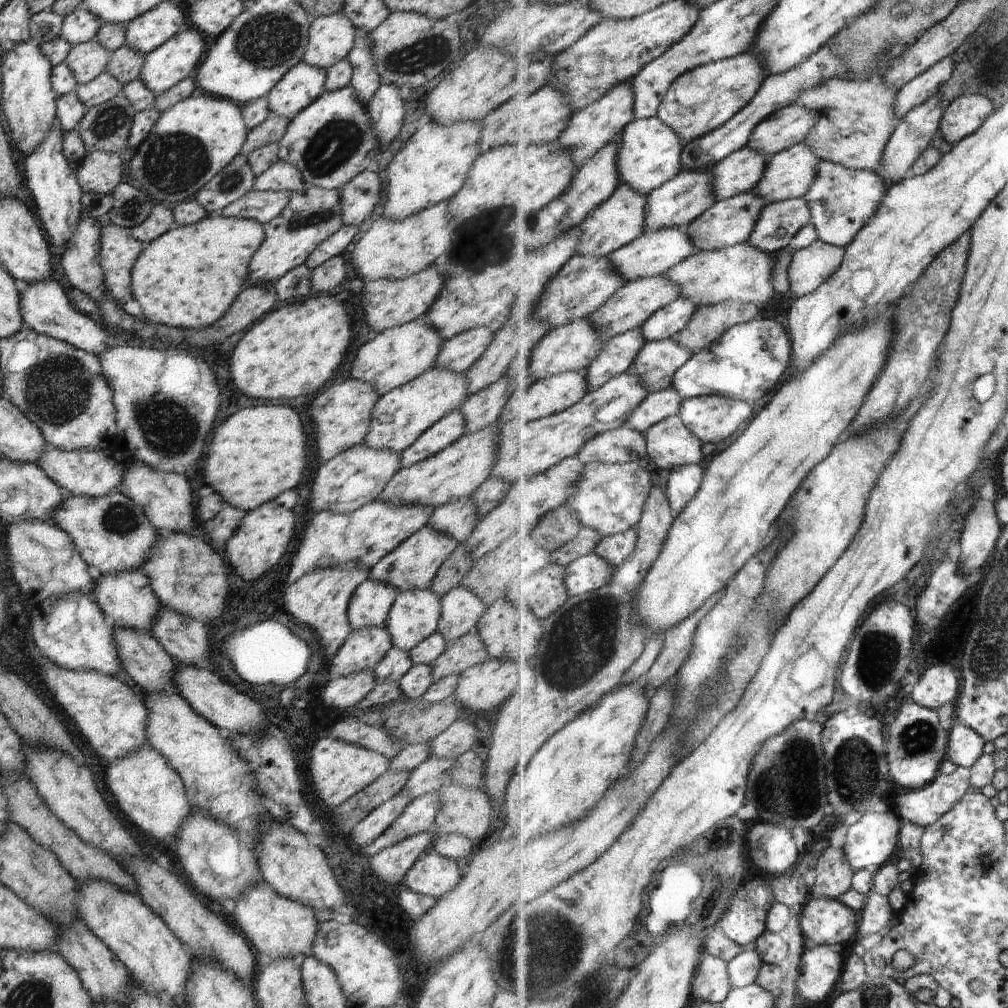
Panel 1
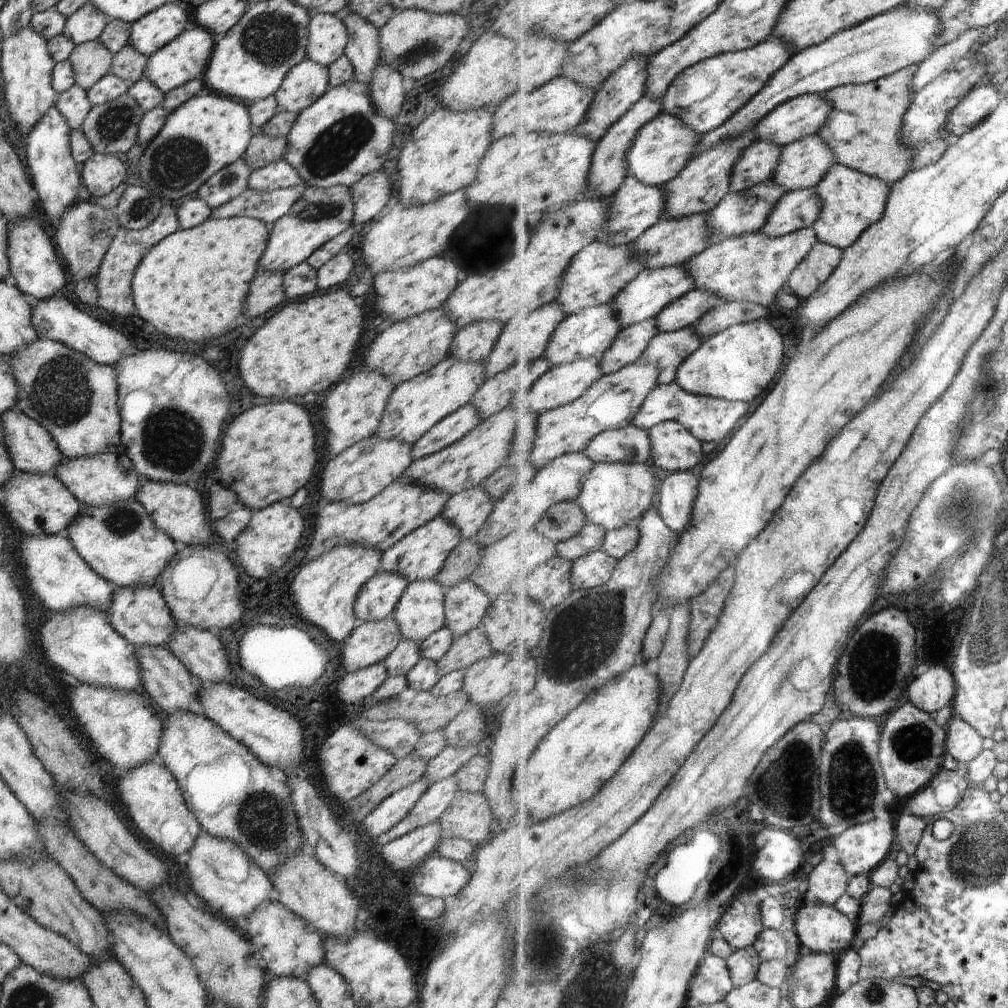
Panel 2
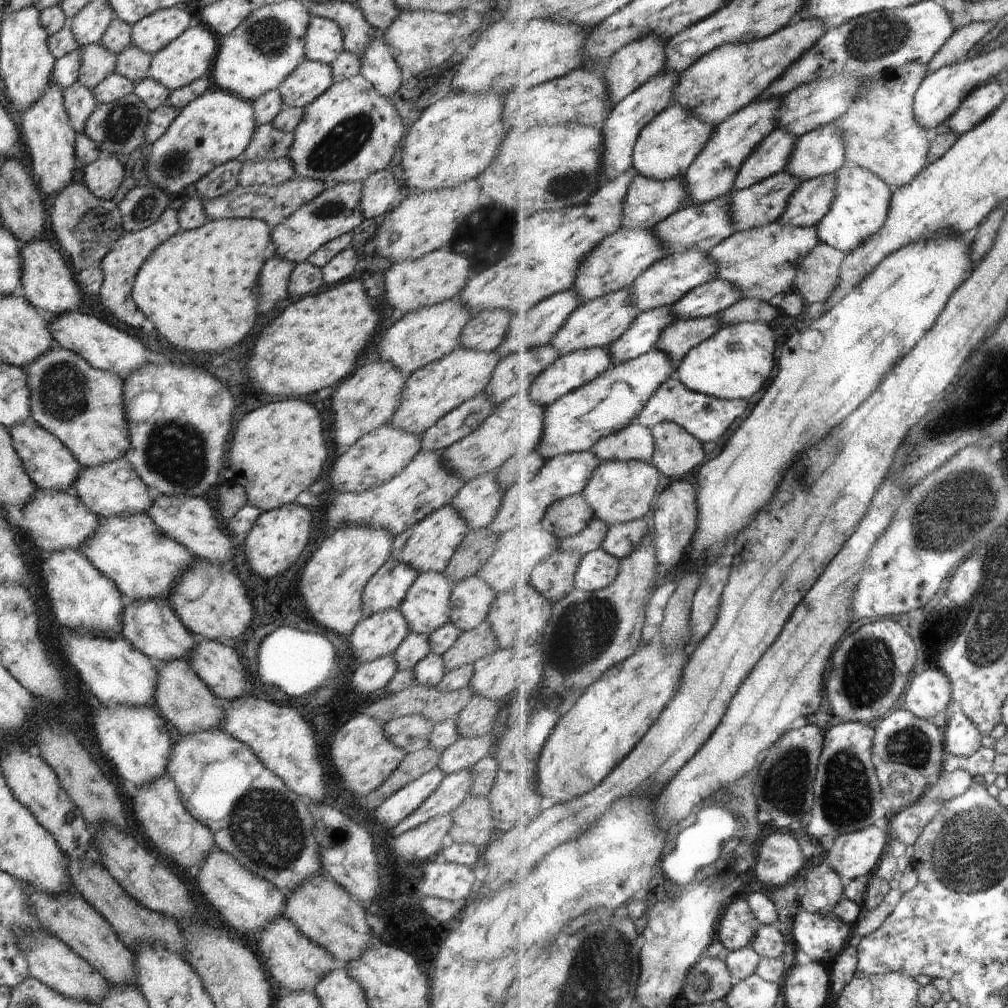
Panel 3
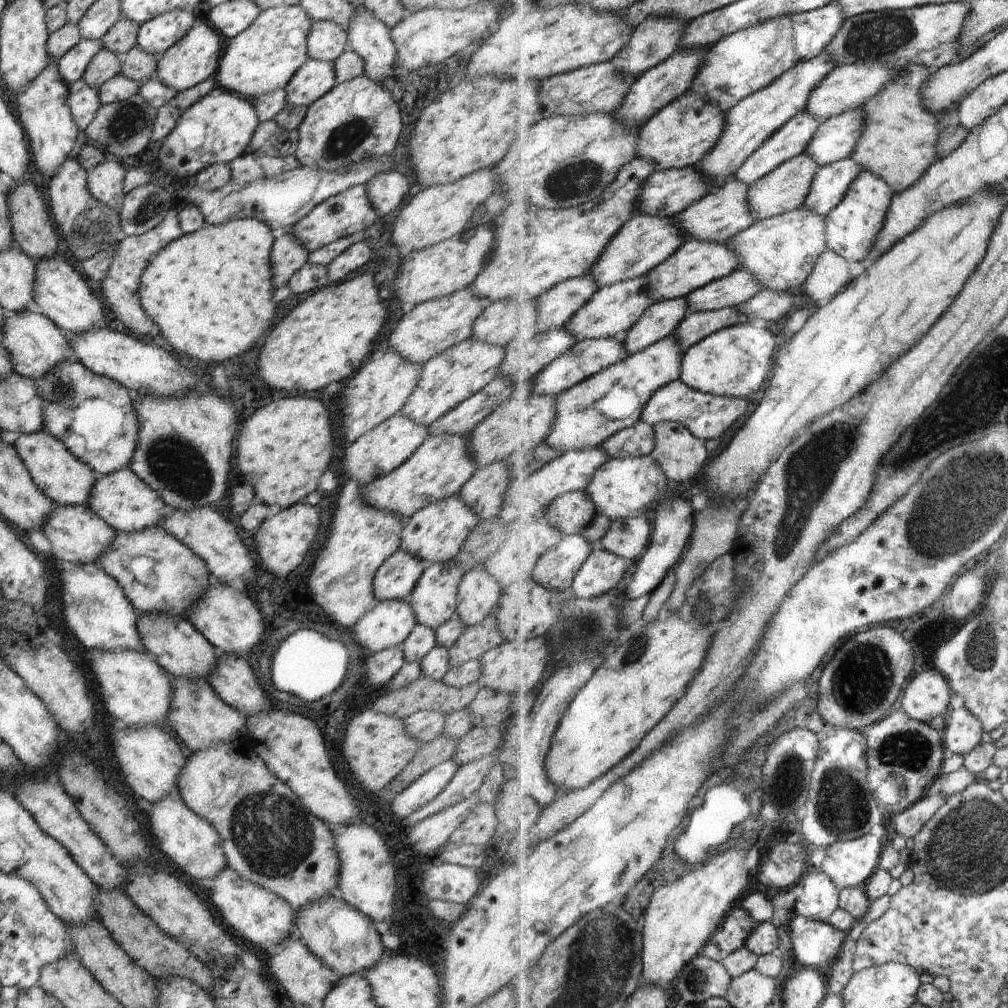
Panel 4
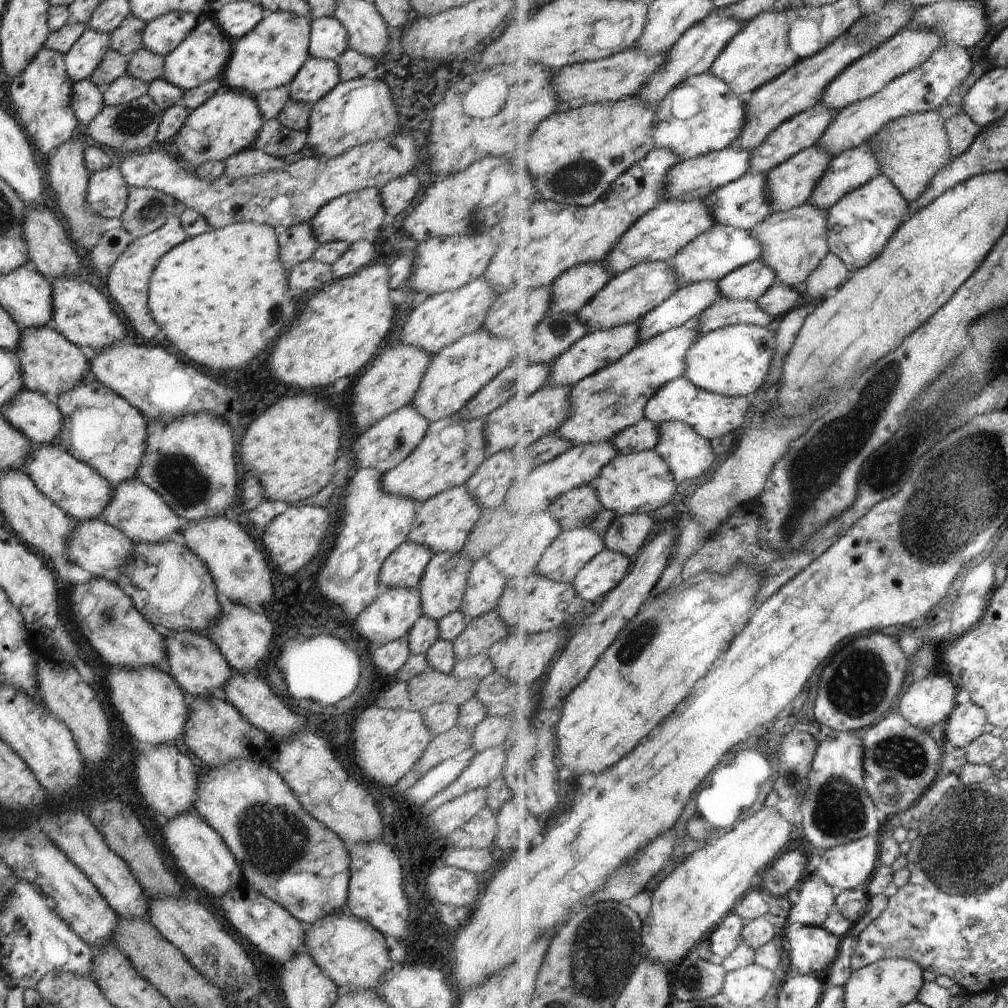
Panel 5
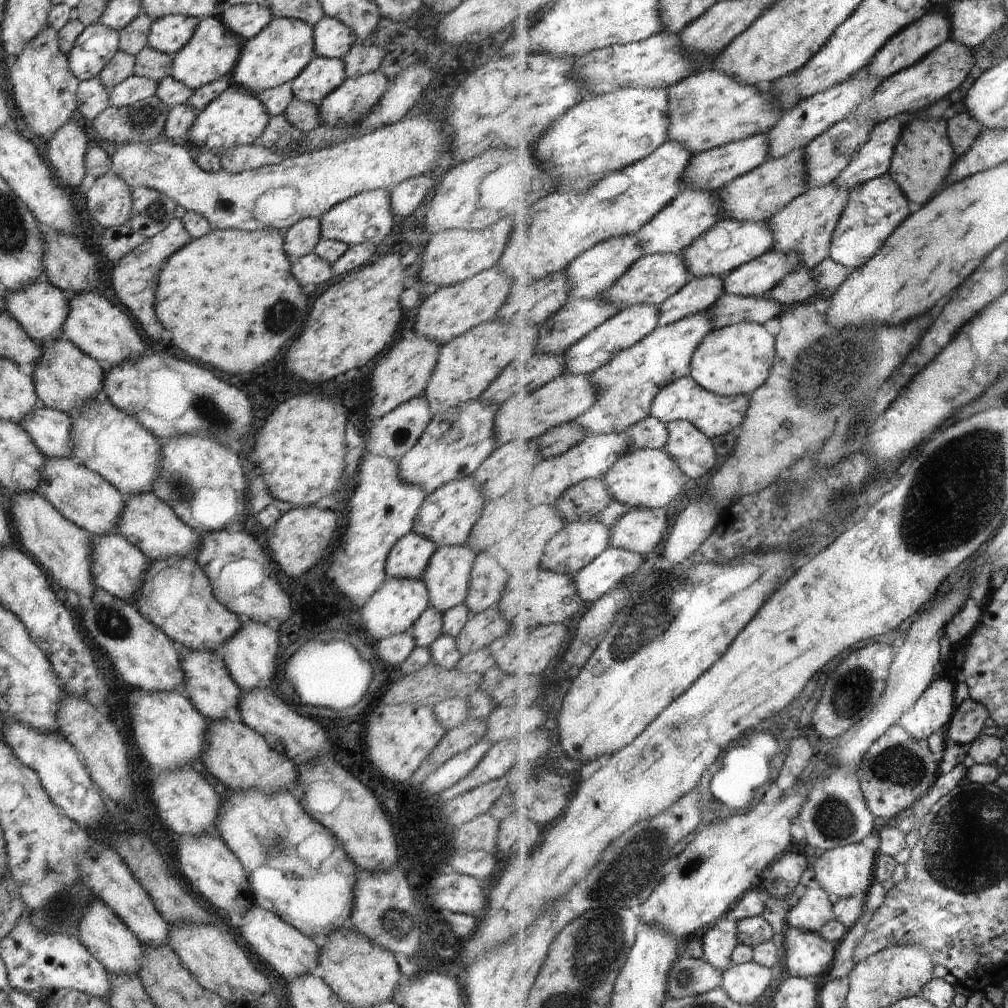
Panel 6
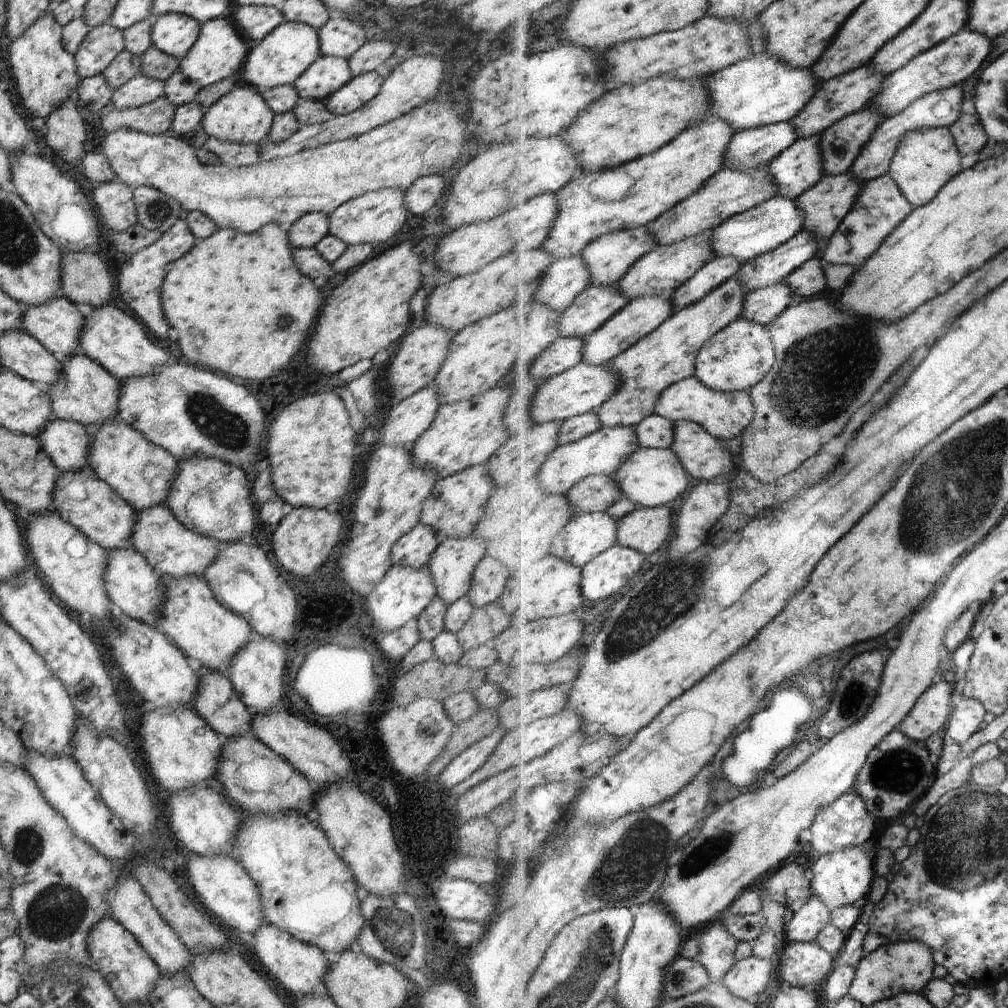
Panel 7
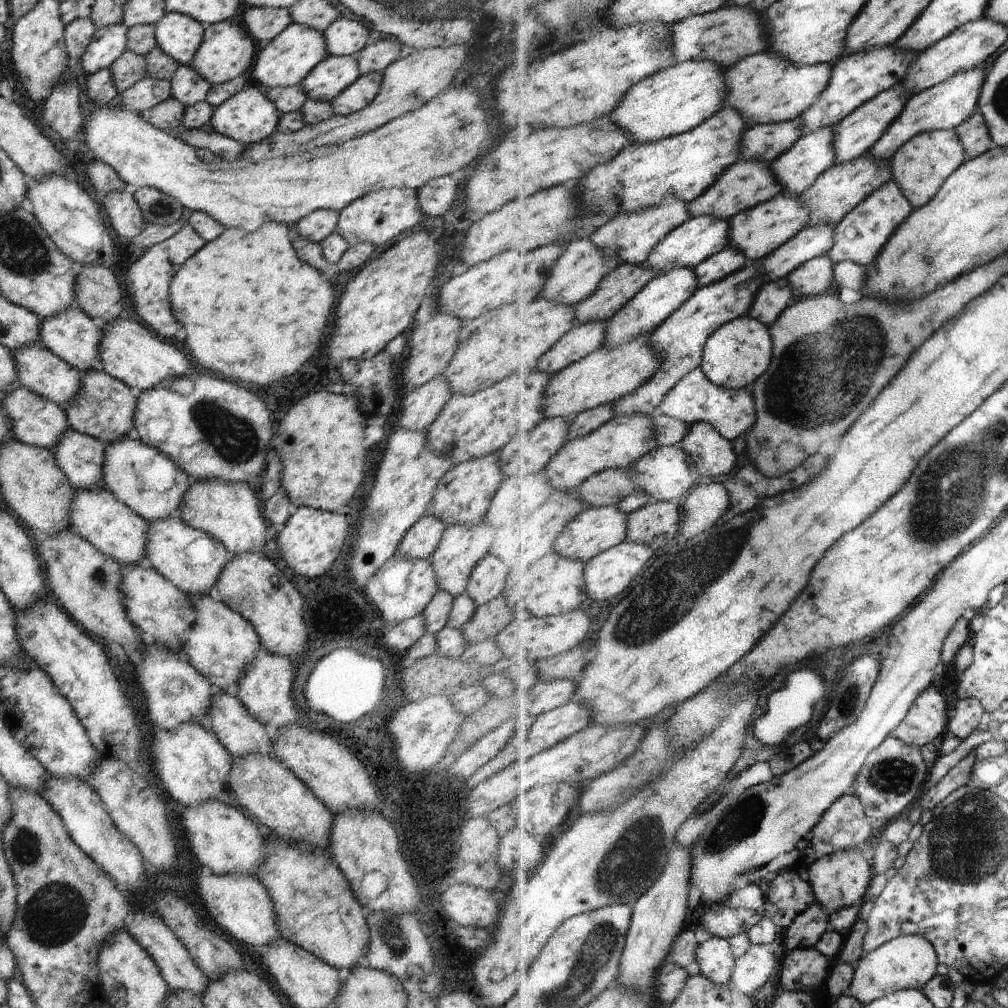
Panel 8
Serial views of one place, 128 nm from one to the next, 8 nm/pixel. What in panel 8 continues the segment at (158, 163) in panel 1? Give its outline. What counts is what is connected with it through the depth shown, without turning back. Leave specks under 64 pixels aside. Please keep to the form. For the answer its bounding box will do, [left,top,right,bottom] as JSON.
[210,82,281,145]

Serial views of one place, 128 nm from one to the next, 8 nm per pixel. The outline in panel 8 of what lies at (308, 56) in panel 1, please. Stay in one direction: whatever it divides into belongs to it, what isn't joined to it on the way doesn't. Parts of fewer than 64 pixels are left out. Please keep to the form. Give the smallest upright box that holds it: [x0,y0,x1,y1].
[323,17,370,56]

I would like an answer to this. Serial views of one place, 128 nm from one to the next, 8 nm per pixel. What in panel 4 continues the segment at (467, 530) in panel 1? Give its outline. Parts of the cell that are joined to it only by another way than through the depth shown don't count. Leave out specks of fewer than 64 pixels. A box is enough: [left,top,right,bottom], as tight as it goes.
[460,460,511,522]

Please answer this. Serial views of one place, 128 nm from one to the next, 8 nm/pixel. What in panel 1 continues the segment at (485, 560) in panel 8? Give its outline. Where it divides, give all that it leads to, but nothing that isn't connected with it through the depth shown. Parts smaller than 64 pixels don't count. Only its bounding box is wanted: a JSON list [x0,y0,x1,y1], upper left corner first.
[437,586,487,643]

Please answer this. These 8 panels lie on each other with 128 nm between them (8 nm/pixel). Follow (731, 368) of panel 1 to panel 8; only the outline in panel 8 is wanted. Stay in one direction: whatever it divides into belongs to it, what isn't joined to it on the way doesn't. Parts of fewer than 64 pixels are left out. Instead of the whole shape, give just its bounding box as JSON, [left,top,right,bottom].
[701,315,774,389]

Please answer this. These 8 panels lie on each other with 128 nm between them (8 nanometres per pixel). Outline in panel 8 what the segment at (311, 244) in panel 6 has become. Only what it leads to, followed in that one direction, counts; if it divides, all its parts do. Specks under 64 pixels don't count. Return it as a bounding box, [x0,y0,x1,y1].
[292,209,339,243]

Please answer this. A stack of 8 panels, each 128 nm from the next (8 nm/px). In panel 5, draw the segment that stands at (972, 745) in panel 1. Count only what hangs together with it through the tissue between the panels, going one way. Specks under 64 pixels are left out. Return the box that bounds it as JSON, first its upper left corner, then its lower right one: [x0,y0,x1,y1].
[948,701,989,746]

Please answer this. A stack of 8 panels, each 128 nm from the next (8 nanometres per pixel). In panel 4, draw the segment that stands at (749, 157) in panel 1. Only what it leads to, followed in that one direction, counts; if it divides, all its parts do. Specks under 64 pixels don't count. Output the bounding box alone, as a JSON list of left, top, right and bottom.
[736,111,823,186]

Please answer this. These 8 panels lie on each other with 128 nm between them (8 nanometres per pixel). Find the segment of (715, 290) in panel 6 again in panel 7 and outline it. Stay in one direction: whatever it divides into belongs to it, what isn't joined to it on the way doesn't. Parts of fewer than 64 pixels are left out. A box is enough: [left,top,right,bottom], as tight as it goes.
[672,256,743,311]

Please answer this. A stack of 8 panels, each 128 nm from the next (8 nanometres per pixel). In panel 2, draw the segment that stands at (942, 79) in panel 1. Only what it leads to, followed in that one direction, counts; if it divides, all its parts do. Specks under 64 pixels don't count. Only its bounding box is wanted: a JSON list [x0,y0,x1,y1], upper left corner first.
[914,30,983,94]

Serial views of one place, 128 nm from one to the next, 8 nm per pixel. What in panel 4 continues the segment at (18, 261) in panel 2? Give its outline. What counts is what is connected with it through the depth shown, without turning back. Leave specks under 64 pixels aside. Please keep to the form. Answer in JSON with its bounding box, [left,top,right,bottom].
[34,255,106,334]

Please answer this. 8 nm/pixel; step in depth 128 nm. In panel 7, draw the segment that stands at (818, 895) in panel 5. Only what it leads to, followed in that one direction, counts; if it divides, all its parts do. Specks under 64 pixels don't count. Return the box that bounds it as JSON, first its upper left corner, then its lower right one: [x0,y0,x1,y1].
[787,895,833,942]

